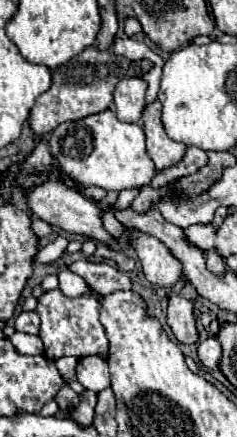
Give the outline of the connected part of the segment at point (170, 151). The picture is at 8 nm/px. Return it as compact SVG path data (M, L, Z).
M159 101L145 107L143 131L147 137L147 153L153 159L157 171L165 171L183 159L187 145L177 143L167 137L163 123L161 123L161 103Z

